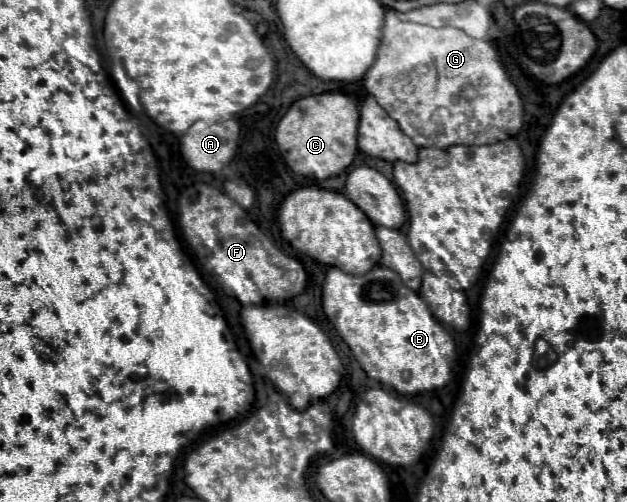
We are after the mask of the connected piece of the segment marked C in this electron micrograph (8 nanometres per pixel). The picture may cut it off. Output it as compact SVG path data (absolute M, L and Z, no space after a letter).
M324 92L296 100L284 118L276 126L276 144L286 164L300 176L324 180L344 172L356 152L356 128L358 128L356 102L340 92Z

